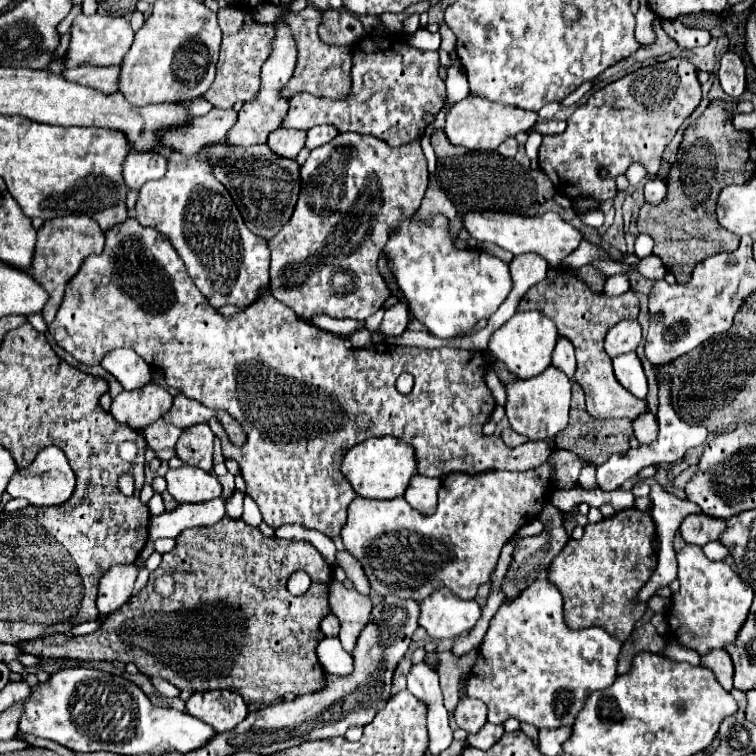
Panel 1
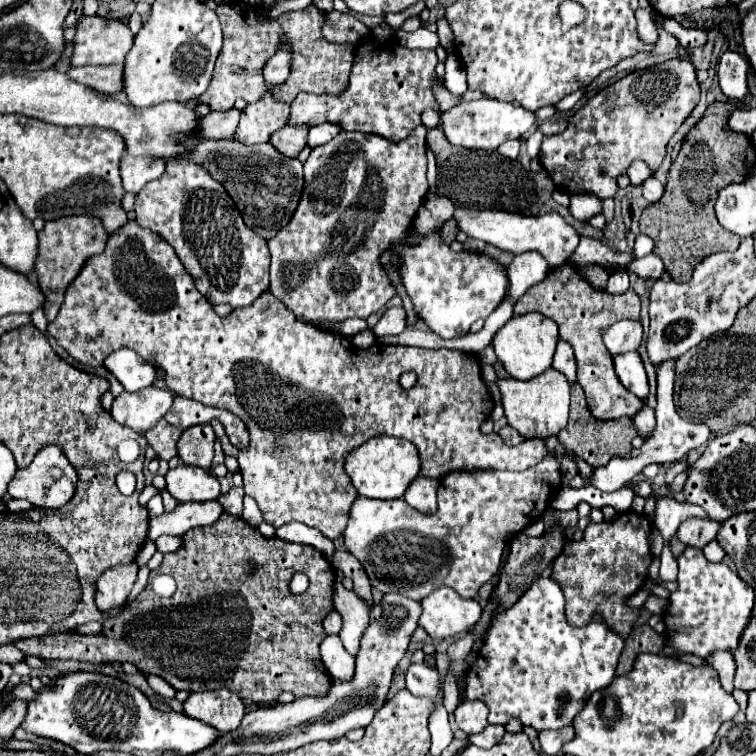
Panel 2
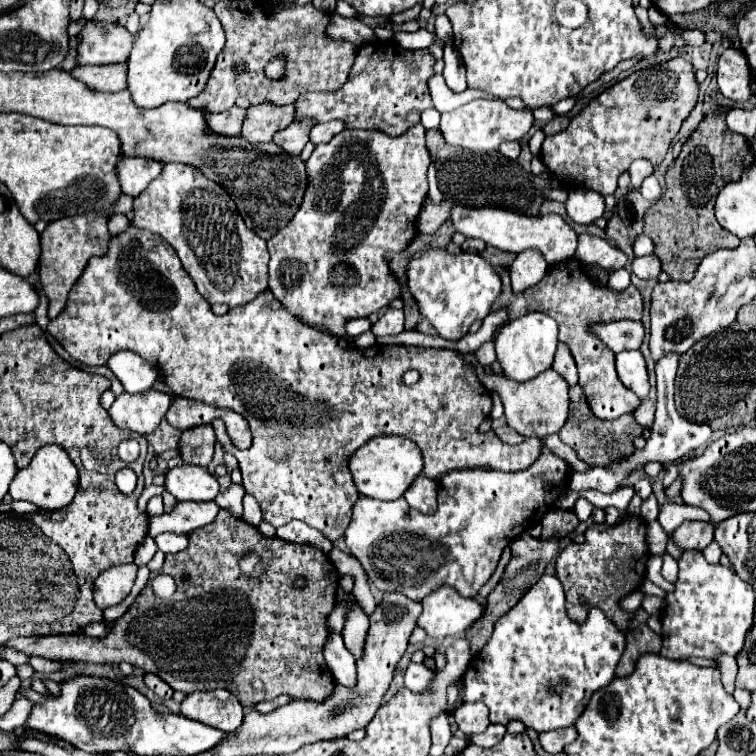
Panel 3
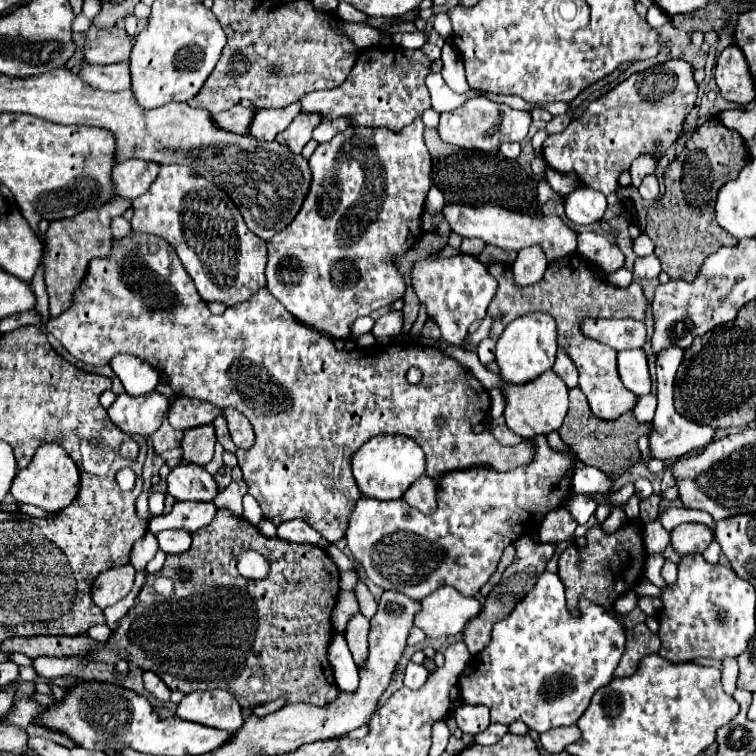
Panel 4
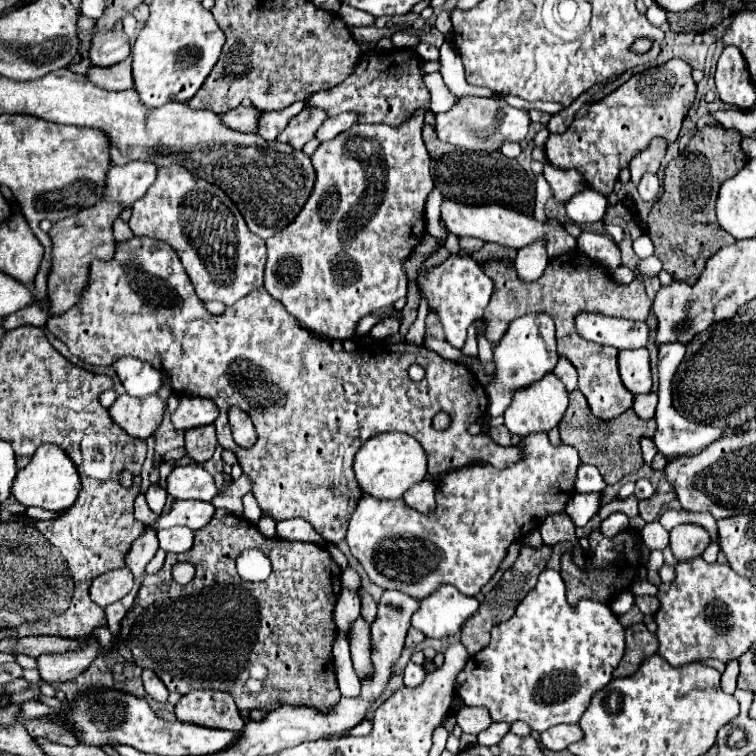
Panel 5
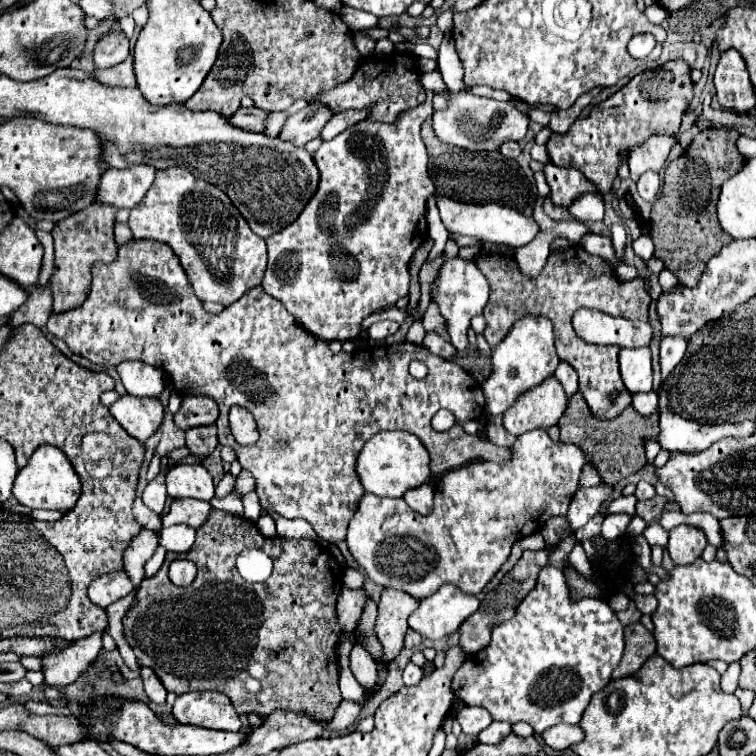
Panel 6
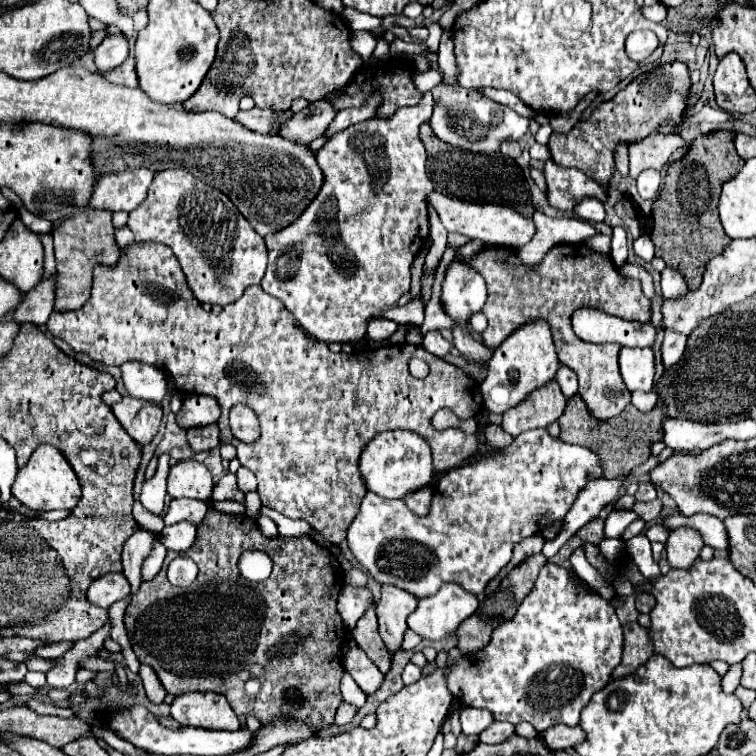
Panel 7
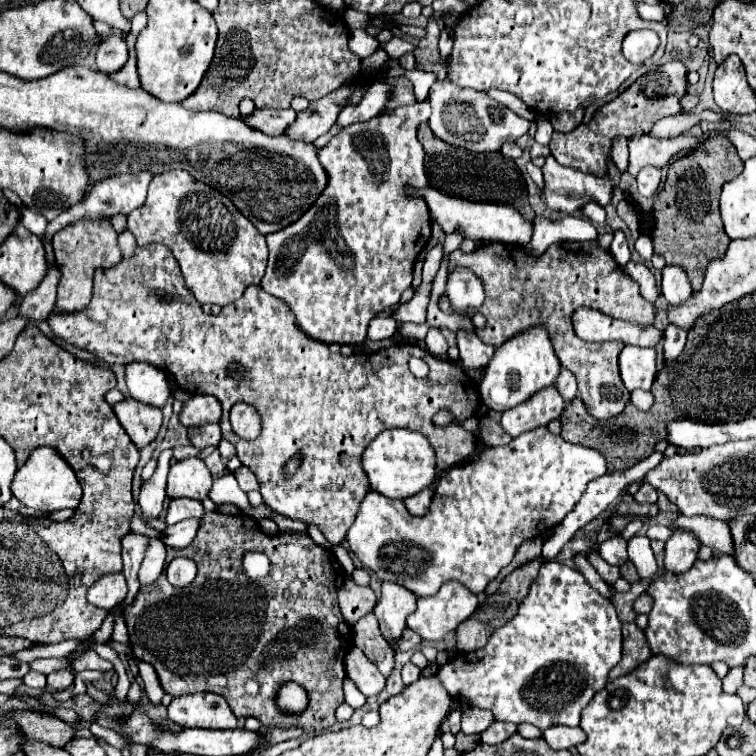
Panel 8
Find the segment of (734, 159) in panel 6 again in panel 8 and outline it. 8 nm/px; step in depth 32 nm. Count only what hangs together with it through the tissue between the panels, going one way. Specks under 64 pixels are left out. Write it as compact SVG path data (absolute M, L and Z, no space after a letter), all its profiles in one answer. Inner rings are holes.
M718 134L700 142L684 158L670 164L666 184L662 192L654 198L654 252L662 256L668 266L684 268L694 292L702 286L708 262L718 256L724 256L730 244L730 238L722 228L718 198L722 184L736 178L742 168L744 162L736 154L734 144L726 138L726 134Z

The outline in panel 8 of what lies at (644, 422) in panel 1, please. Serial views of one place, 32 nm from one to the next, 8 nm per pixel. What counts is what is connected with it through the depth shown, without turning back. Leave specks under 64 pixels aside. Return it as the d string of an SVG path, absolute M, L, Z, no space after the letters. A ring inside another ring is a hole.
M636 390L636 392L632 392L630 402L632 402L638 410L650 410L650 408L652 408L652 404L654 404L654 396L652 396L652 392Z

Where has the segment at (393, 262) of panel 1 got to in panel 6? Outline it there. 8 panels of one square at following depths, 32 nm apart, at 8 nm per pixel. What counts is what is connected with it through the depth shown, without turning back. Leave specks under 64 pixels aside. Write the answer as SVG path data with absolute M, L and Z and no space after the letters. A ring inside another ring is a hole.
M466 258L446 260L440 266L434 282L430 284L430 298L432 302L438 304L440 314L444 316L444 322L446 322L450 342L458 352L462 352L468 346L468 334L466 334L470 326L468 322L474 316L482 314L484 306L488 304L488 296L490 296L490 286L488 286L486 276L480 272L480 268L476 268L474 260L466 260Z

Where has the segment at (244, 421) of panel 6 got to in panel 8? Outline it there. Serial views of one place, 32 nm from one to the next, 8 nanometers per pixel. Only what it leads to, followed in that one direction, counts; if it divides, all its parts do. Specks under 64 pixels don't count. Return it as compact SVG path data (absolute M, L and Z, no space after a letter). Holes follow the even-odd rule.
M234 404L230 410L230 424L236 436L244 440L256 440L260 436L260 418L258 412L248 404Z

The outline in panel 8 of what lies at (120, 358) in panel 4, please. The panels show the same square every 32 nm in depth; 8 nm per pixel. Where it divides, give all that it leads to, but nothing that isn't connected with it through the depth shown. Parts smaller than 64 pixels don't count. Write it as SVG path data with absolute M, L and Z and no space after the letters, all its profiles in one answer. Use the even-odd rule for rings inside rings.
M130 362L124 366L124 374L132 398L158 408L164 406L164 402L170 396L170 388L166 382L166 374L160 368L152 364Z

